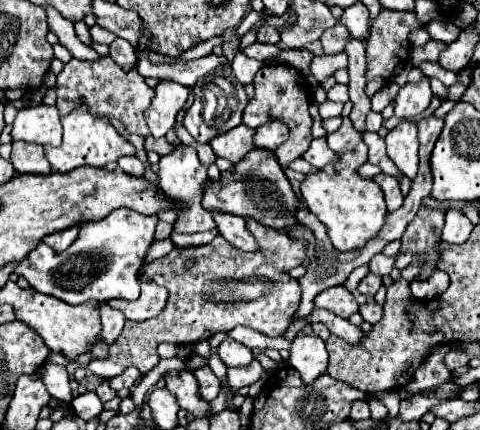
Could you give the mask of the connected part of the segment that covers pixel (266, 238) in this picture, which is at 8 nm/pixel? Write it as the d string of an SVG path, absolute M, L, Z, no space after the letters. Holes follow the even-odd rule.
M245 220L245 224L257 240L257 252L241 252L225 238L217 236L205 246L177 248L165 258L151 262L143 272L143 280L153 278L159 286L169 290L165 310L145 322L127 320L121 336L109 346L109 358L99 360L99 366L91 366L89 362L89 370L101 378L113 378L125 368L135 366L145 374L155 366L155 350L161 342L195 344L219 332L229 332L235 326L249 326L273 338L281 336L301 298L299 282L287 272L305 262L307 242L303 238L293 238L285 230L265 228L263 224L257 224L257 220ZM187 262L193 262L193 266L187 268ZM229 280L243 282L229 284Z

